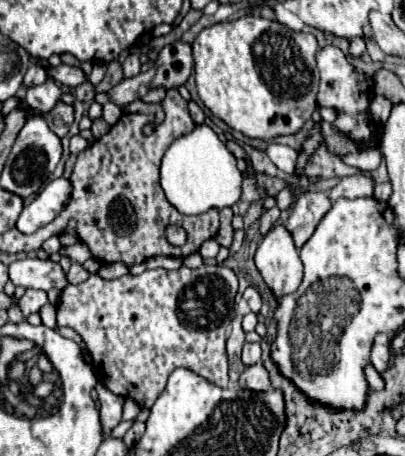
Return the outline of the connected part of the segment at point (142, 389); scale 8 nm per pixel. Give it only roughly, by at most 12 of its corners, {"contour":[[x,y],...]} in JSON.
{"contour":[[224,265],[90,275],[58,299],[98,381],[152,407],[228,387]]}

